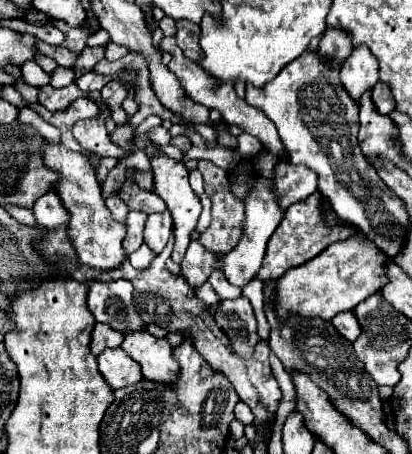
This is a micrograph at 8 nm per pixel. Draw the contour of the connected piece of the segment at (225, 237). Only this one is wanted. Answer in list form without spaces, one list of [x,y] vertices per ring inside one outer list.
[[[202,159],[198,161],[198,171],[202,171],[204,177],[204,185],[206,185],[206,195],[212,201],[212,223],[210,227],[200,235],[200,243],[204,249],[212,251],[212,253],[228,253],[238,241],[240,241],[240,233],[244,229],[244,203],[230,193],[228,189],[228,179],[226,179],[226,171],[216,167],[214,163]]]

